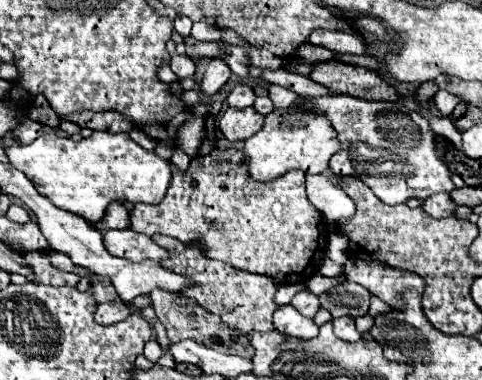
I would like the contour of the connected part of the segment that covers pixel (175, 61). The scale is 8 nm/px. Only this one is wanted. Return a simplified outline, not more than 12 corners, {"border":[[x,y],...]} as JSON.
{"border":[[189,55],[171,57],[171,69],[179,79],[195,73]]}

